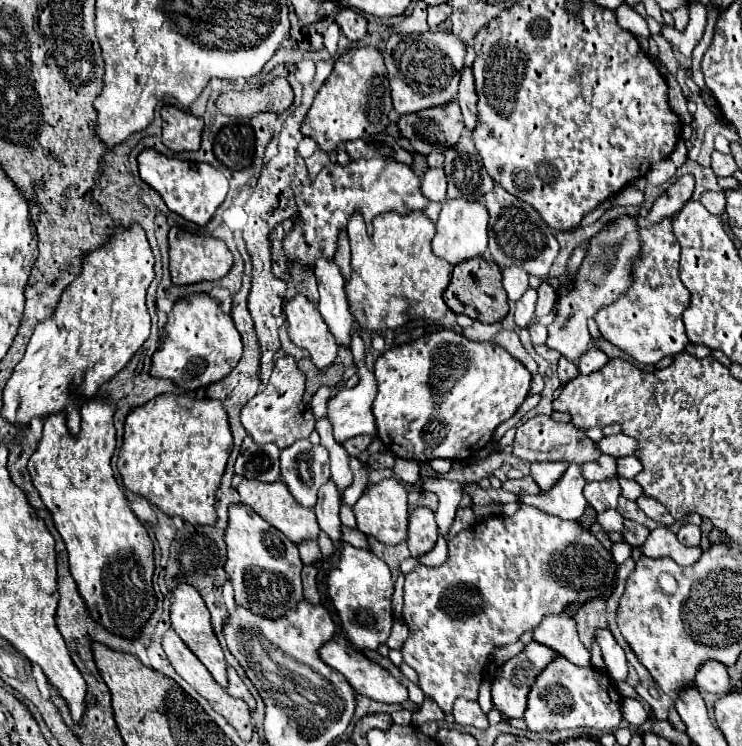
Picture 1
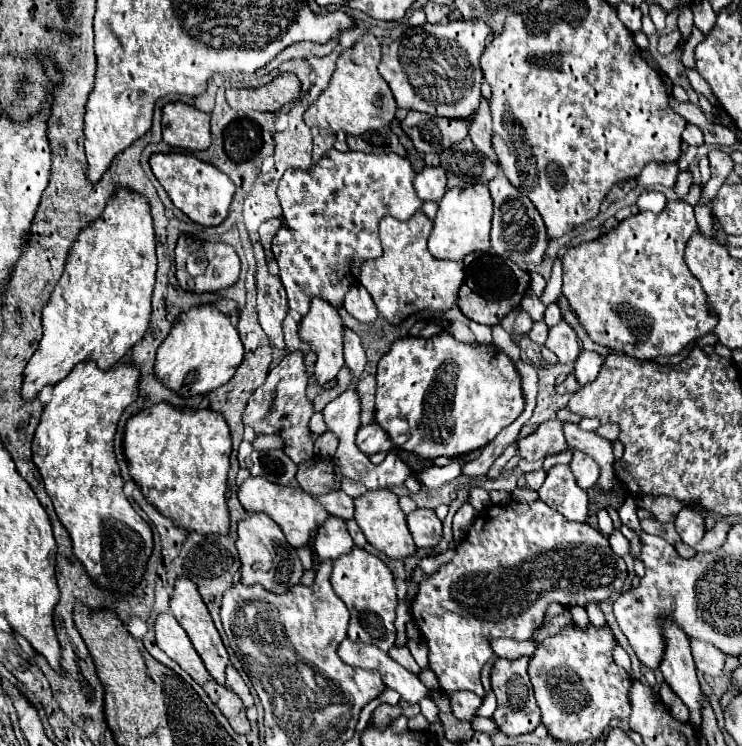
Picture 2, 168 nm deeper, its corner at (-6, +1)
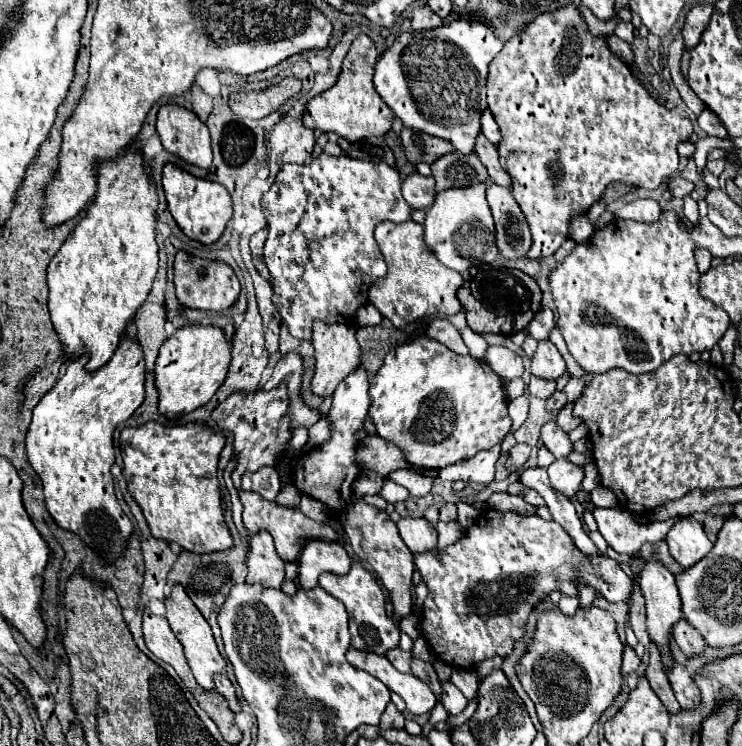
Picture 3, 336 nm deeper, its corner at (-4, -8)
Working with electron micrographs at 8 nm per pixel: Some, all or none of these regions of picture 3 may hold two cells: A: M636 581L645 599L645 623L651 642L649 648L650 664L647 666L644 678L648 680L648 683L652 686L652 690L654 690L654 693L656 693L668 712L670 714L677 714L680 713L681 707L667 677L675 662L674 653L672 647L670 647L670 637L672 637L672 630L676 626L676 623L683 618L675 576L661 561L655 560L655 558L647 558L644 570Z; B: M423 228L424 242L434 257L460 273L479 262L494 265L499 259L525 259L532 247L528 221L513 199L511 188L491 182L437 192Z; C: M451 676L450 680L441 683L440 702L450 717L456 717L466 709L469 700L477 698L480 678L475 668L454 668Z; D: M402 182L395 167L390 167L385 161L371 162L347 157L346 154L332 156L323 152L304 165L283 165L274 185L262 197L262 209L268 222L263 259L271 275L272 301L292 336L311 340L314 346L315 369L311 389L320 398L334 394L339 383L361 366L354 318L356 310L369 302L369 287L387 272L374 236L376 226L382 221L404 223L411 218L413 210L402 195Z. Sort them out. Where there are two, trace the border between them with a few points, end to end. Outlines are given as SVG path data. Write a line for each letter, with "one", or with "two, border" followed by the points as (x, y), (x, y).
A: two, border (651, 644), (656, 647), (660, 655), (663, 671), (666, 674)
B: two, border (487, 184), (484, 193), (494, 223), (495, 244), (500, 258)
C: two, border (448, 680), (459, 690), (468, 700)
D: two, border (353, 323), (327, 323), (317, 319), (311, 327), (311, 339)

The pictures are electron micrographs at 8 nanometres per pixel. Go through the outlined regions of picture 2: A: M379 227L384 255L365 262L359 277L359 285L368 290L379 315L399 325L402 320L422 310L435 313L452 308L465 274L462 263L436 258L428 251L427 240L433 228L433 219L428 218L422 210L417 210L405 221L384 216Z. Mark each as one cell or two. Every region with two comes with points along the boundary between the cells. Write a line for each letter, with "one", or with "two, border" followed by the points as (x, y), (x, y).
A: one

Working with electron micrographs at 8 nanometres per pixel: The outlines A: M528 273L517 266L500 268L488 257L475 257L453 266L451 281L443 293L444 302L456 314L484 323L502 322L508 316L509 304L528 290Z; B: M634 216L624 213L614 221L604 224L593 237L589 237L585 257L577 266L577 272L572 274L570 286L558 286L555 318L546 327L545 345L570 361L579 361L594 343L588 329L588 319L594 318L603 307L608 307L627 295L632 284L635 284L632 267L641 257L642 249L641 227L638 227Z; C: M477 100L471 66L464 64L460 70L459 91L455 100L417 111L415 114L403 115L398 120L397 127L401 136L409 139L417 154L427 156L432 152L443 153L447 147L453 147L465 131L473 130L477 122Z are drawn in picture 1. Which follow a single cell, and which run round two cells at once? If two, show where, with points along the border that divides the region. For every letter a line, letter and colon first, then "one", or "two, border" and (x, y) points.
A: two, border (501, 268), (500, 285), (510, 302)
B: one
C: two, border (456, 99), (462, 115), (466, 130)

